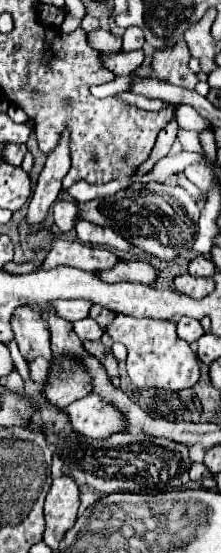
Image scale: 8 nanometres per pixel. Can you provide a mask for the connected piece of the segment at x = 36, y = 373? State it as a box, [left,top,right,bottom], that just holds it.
[29,358,49,384]

